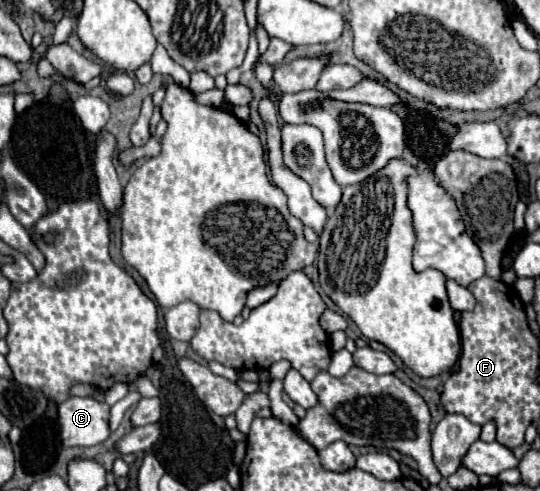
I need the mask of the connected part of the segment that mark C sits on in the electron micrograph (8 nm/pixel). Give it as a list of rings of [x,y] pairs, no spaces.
[[[70,396],[58,406],[60,442],[64,448],[70,446],[94,446],[110,436],[108,430],[110,408],[94,398]]]

